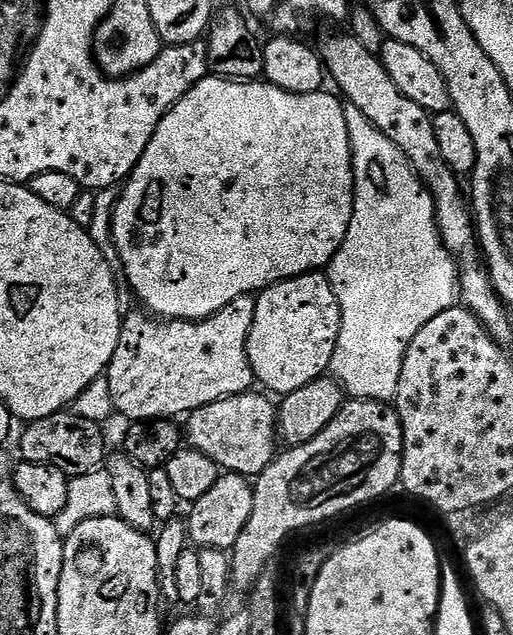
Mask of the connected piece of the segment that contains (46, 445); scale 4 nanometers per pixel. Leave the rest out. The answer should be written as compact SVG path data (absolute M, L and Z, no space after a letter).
M74 411L54 413L45 419L37 419L26 426L19 437L19 457L29 463L45 463L49 467L61 467L67 477L80 477L94 473L108 456L107 441L103 438L104 426L93 419L85 419Z

